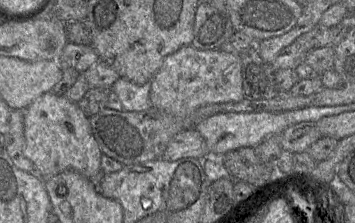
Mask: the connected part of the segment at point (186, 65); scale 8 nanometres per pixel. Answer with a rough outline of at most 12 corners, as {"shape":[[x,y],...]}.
{"shape":[[192,44],[167,55],[152,107],[186,117],[245,98],[239,55]]}

